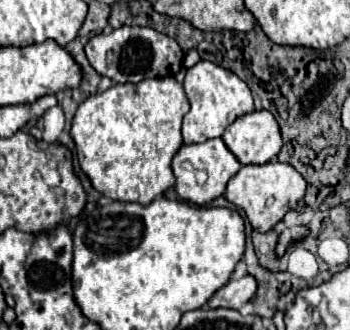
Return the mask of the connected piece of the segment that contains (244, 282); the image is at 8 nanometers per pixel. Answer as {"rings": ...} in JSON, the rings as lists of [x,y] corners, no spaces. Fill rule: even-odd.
{"rings":[[[245,275],[241,279],[231,279],[227,285],[223,285],[211,299],[209,307],[227,307],[227,309],[241,309],[243,303],[251,301],[257,291],[257,281],[251,275]]]}

